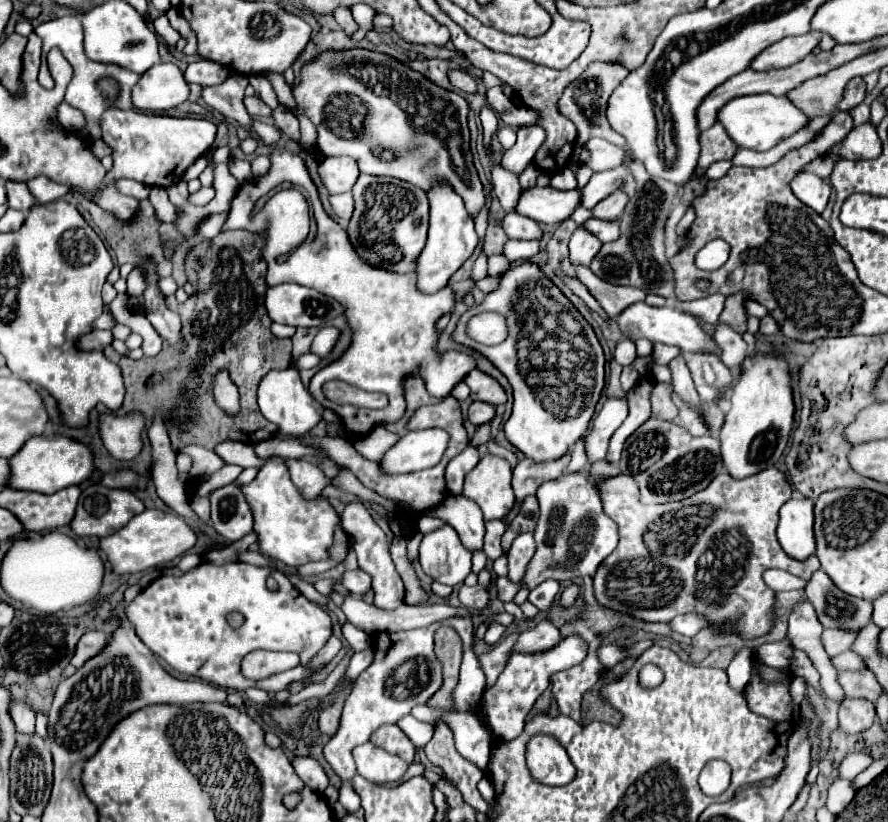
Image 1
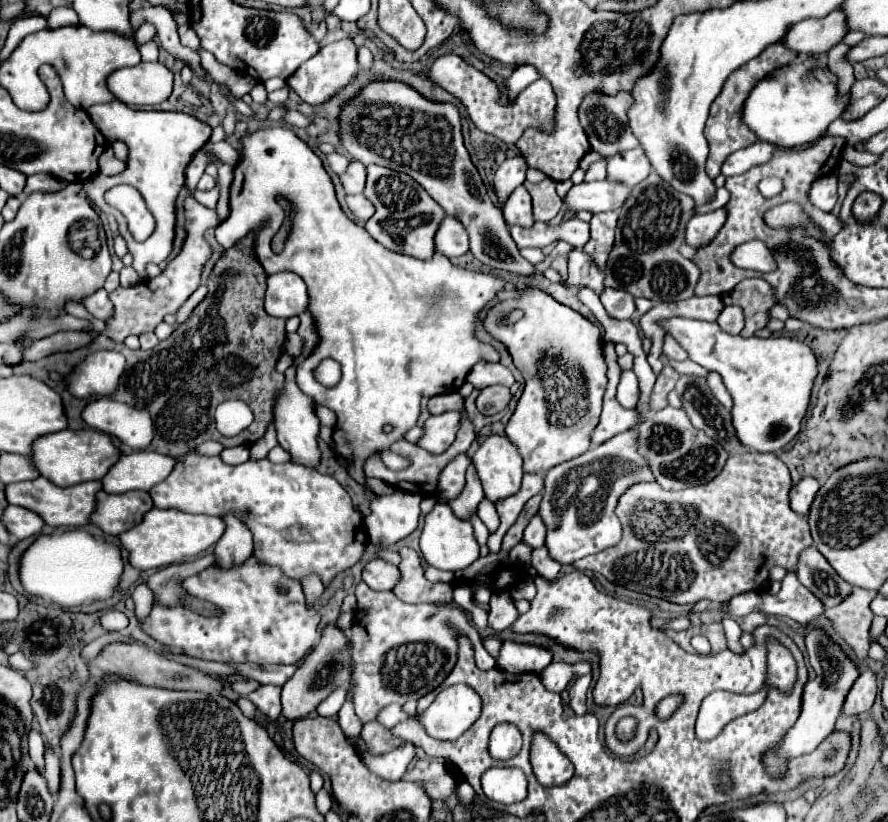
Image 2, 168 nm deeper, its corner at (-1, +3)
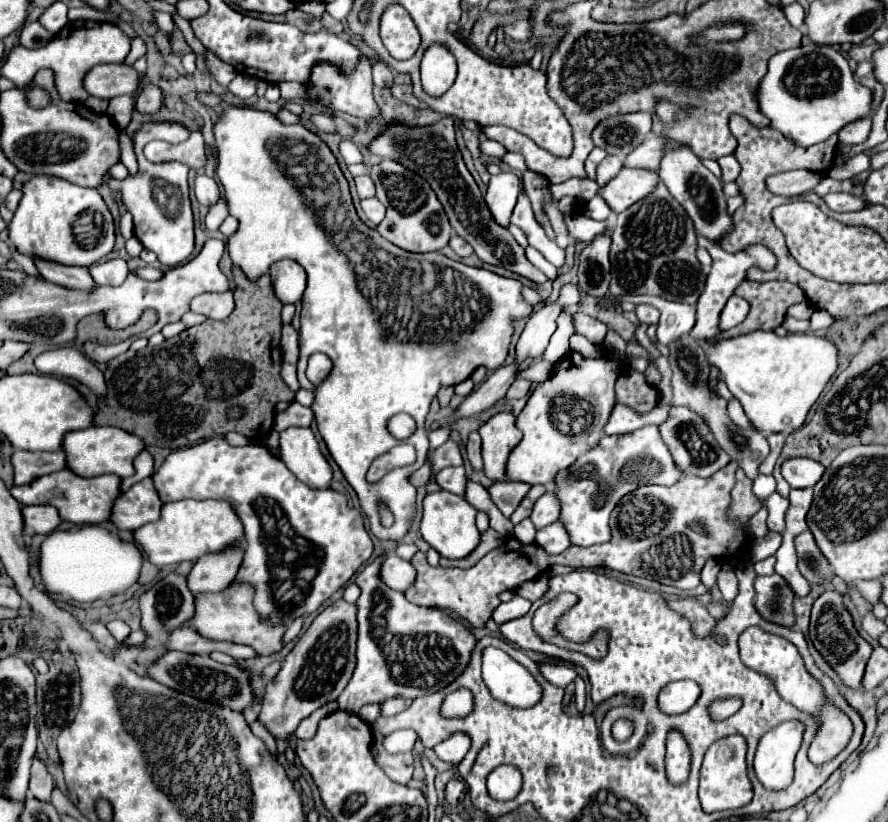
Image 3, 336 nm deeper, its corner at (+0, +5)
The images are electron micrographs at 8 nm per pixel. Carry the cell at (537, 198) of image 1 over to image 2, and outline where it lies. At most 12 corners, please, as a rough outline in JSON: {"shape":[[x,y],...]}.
{"shape":[[582,182],[562,204],[570,214],[618,210],[628,186]]}

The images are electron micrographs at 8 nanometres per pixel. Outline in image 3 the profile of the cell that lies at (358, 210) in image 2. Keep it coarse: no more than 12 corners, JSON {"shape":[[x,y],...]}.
{"shape":[[377,198],[361,200],[365,216],[377,226],[385,206]]}

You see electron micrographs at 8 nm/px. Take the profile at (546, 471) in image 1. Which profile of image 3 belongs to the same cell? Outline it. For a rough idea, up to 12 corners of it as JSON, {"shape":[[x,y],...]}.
{"shape":[[493,482],[493,504],[511,516],[529,488],[523,482]]}

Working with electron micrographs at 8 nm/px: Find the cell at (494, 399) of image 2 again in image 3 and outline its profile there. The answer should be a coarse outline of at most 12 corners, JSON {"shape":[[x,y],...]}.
{"shape":[[517,378],[505,398],[523,398],[531,382]]}

